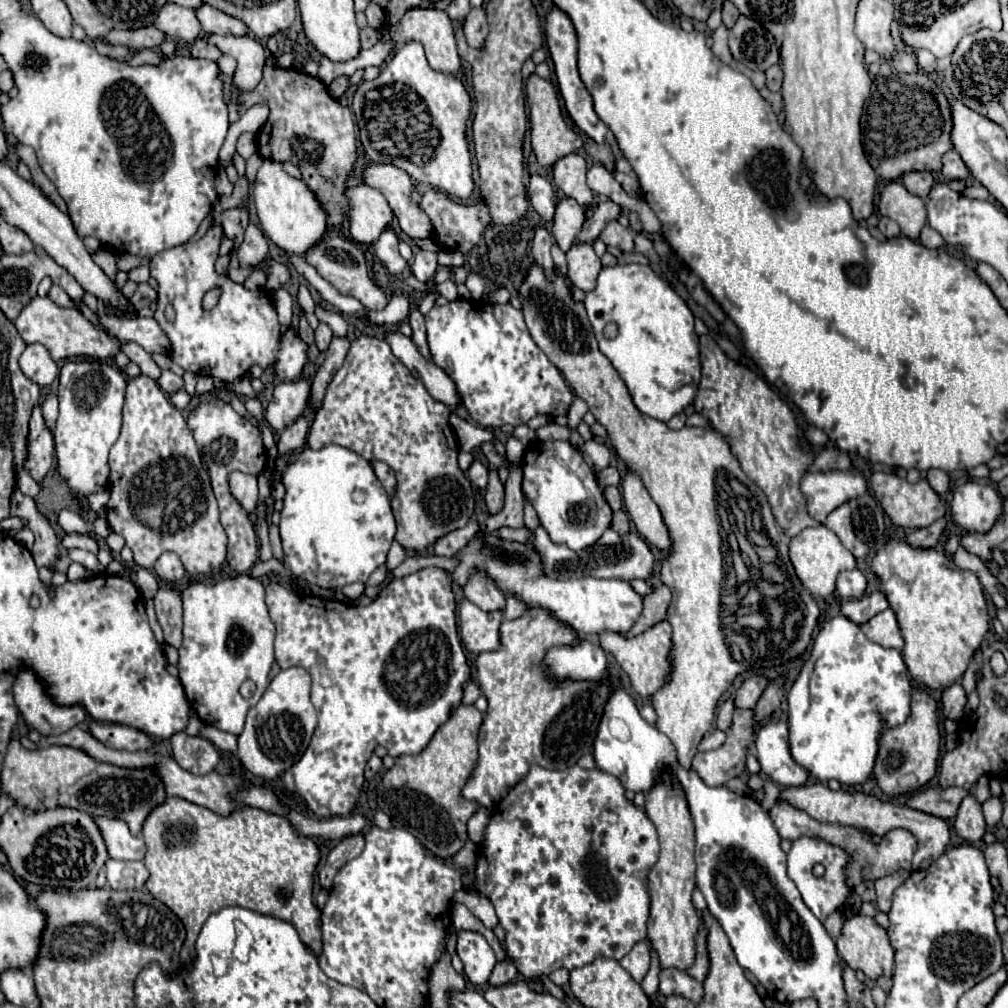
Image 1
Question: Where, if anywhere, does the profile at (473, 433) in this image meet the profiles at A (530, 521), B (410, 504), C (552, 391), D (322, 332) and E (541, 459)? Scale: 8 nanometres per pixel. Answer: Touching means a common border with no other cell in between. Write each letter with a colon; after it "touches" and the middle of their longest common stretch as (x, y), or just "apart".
A: apart
B: touches (454, 432)
C: touches (480, 424)
D: apart
E: apart

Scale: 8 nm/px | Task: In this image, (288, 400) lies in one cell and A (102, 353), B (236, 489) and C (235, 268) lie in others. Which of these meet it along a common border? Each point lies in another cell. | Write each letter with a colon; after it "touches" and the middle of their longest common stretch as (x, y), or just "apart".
A: apart
B: apart
C: apart

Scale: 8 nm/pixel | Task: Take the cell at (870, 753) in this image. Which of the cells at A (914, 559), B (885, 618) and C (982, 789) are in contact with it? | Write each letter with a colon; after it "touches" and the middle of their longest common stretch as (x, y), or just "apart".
A: touches (907, 667)
B: touches (878, 643)
C: apart

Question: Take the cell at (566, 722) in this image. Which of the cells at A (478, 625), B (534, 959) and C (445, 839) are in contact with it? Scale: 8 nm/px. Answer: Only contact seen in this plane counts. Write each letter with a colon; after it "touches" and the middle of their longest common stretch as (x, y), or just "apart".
A: touches (500, 641)
B: touches (527, 773)
C: touches (475, 767)

